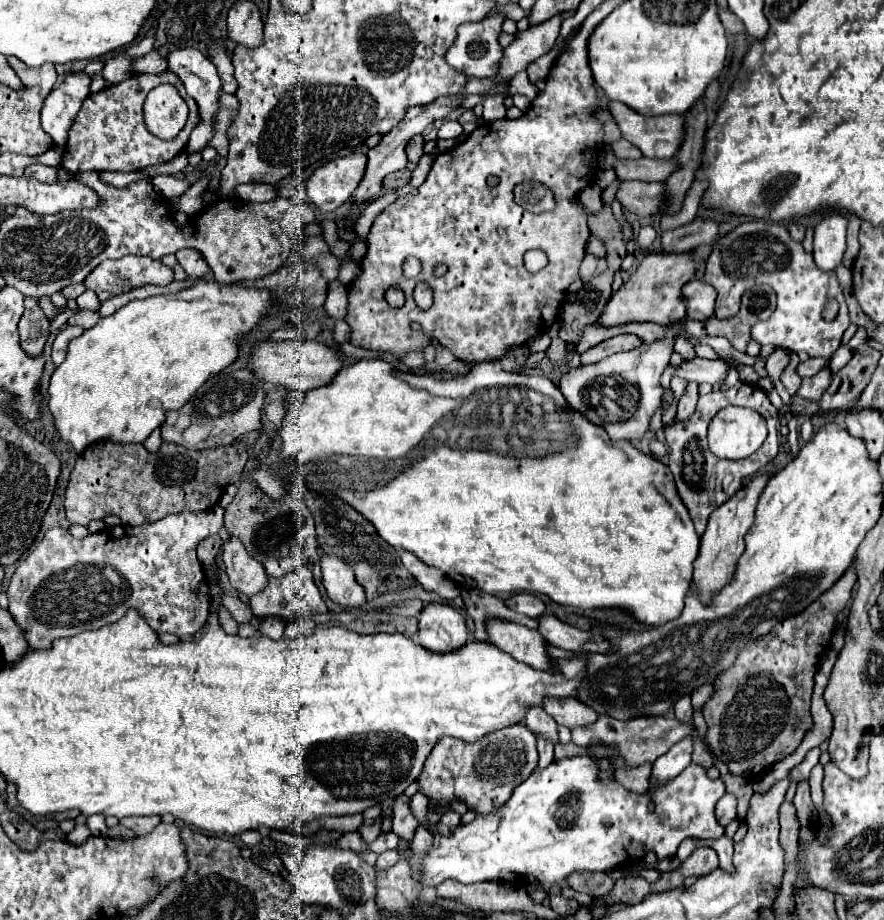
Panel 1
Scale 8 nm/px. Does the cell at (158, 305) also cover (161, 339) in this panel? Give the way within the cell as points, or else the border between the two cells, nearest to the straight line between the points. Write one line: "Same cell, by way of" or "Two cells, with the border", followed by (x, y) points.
Same cell, by way of (162, 322)

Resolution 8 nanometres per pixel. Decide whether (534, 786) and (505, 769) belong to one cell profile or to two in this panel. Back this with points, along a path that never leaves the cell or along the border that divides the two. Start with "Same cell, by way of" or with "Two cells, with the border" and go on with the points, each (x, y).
Two cells, with the border (498, 811), (508, 803), (514, 790), (524, 780), (527, 780), (528, 776), (531, 776), (532, 772), (535, 772), (538, 767)

